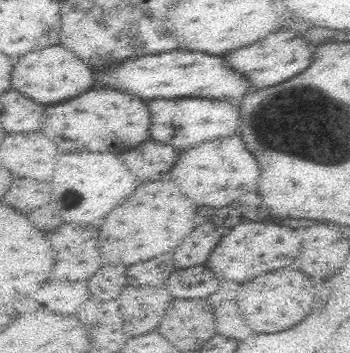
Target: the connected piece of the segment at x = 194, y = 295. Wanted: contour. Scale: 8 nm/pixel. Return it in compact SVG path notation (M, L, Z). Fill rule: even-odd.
M208 264L188 269L181 268L170 274L164 286L176 300L201 300L212 295L219 288L218 281L221 278L216 275Z

